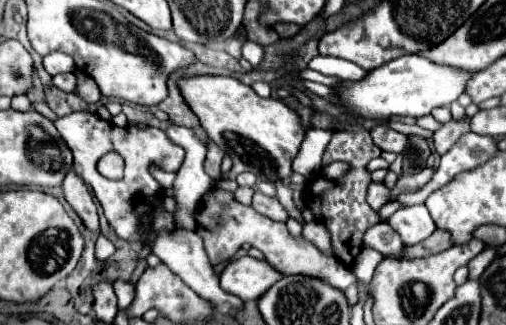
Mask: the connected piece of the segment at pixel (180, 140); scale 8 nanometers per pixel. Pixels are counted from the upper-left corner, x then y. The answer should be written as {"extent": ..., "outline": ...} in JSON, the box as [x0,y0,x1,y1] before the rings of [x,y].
{"extent":[165,125,213,229],"outline":[[[169,125],[165,129],[165,135],[175,143],[185,149],[185,161],[183,169],[177,171],[175,183],[173,183],[173,199],[175,199],[175,211],[173,211],[173,221],[177,229],[195,229],[195,217],[193,211],[199,205],[201,195],[205,189],[213,187],[213,179],[203,171],[203,159],[207,149],[201,145],[201,141],[193,135],[191,129],[175,129],[175,125]]]}

